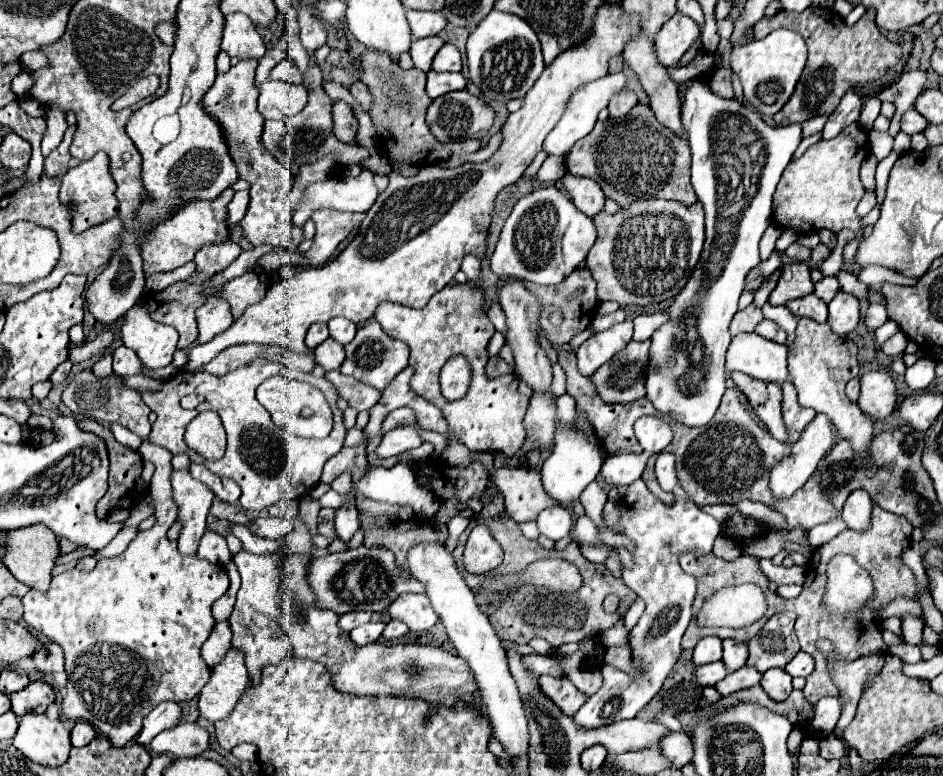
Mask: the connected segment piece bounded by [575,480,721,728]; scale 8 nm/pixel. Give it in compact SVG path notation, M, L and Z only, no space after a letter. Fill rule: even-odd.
M635 480L627 486L625 496L619 500L619 520L623 534L635 544L631 556L633 564L623 566L621 578L623 582L647 604L635 628L629 632L631 644L631 662L637 664L641 676L631 678L627 672L617 670L613 666L603 666L603 686L597 694L593 694L575 714L575 722L583 728L599 728L619 720L635 718L641 708L645 708L653 696L661 690L665 678L681 656L681 638L691 620L691 604L695 598L695 578L685 574L679 566L679 554L685 550L693 550L699 556L705 556L713 550L713 542L721 532L721 524L701 512L697 504L681 492L675 496L673 504L665 504L657 496L653 496L643 480ZM695 518L705 518L703 522L695 522ZM665 614L665 620L659 620ZM655 620L659 624L659 634L651 636L655 628ZM641 664L641 666L639 666Z

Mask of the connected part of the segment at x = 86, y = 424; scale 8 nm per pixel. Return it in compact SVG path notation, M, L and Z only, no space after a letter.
M79 418L77 420L77 426L83 430L83 432L93 432L97 434L105 444L107 444L107 452L109 452L109 490L107 494L99 500L99 508L97 508L97 518L99 520L105 520L109 516L109 512L115 508L123 508L123 510L131 510L139 500L143 500L143 496L147 496L147 484L143 482L141 478L141 472L143 472L143 460L139 456L139 452L119 444L111 430L91 418Z

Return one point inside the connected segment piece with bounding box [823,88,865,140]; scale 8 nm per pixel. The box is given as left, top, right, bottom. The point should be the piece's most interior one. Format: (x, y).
(849, 110)

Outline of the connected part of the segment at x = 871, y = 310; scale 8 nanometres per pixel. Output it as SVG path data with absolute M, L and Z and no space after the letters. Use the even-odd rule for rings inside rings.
M871 304L867 308L867 314L865 314L865 326L875 332L879 326L883 326L887 322L887 310L883 304Z

